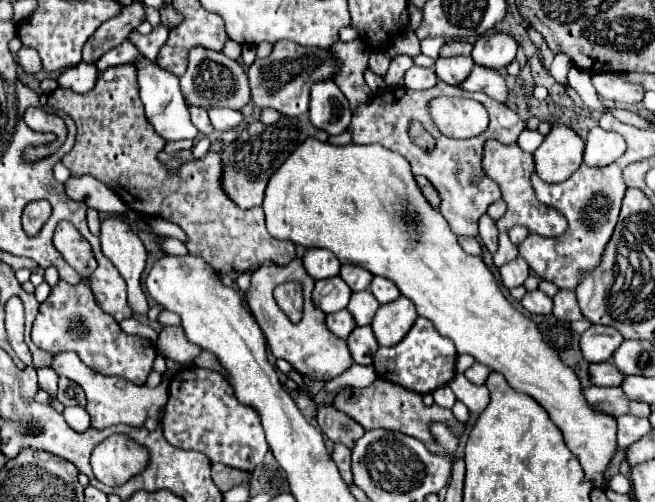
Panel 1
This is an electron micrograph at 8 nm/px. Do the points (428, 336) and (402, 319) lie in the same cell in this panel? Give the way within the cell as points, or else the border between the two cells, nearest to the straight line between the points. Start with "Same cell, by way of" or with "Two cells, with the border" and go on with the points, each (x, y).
Two cells, with the border (380, 347), (391, 347), (399, 344), (399, 342), (403, 340), (403, 338), (405, 338), (407, 332), (409, 332), (411, 326), (413, 326), (418, 316)

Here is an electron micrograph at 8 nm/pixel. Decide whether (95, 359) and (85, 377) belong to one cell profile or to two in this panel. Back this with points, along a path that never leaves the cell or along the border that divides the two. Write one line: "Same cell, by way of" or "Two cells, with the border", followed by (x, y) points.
Two cells, with the border (54, 357), (63, 352), (73, 351), (79, 355), (81, 362), (85, 366), (99, 374), (120, 376), (133, 384), (145, 385)

